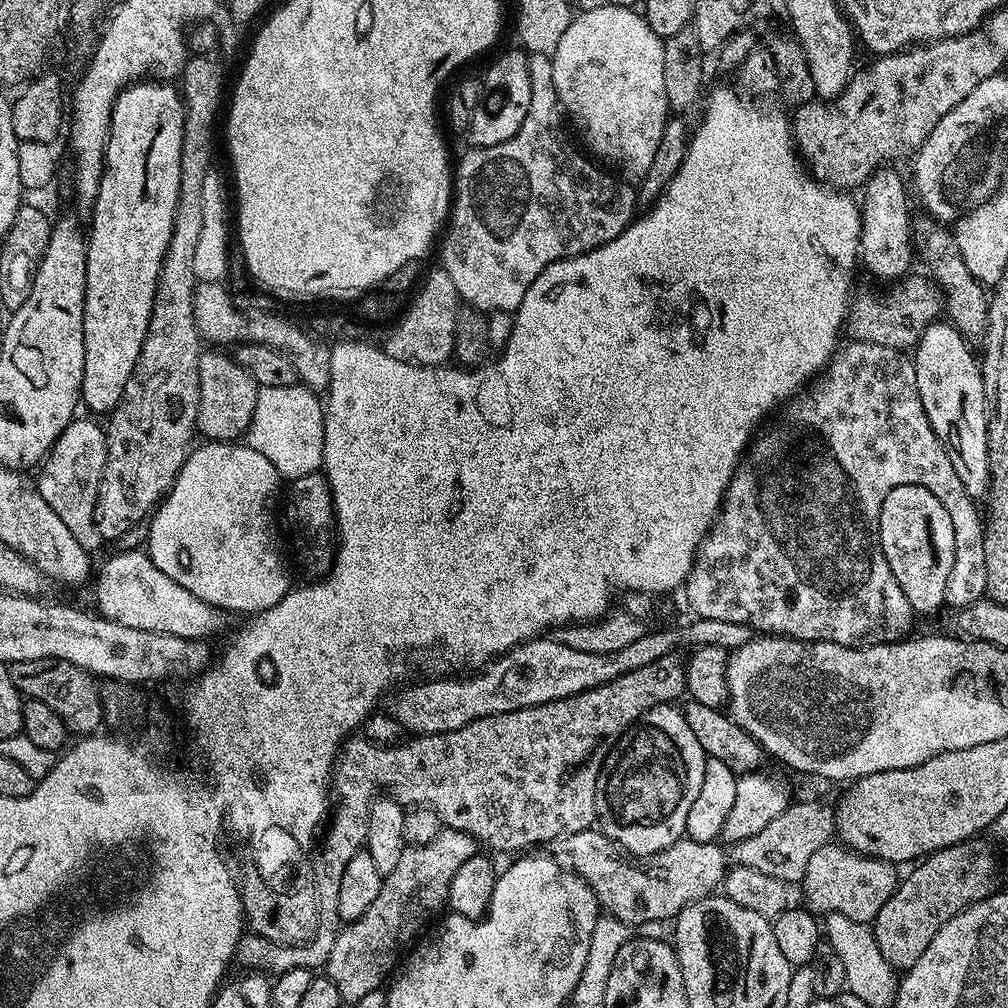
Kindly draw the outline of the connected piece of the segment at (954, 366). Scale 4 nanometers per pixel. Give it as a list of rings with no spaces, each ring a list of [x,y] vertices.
[[[951,323],[925,324],[922,338],[914,349],[914,363],[922,410],[940,443],[948,449],[954,474],[958,474],[969,496],[984,498],[988,495],[990,482],[988,405],[984,402],[980,360],[977,353],[975,356],[968,349],[968,344],[969,341]]]

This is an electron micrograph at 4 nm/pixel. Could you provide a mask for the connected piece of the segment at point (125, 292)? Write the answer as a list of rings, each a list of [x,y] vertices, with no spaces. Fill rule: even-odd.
[[[144,78],[133,82],[122,89],[112,107],[108,145],[104,151],[104,173],[98,186],[96,201],[92,203],[92,229],[86,232],[88,253],[86,254],[86,298],[84,299],[84,373],[82,374],[83,407],[92,412],[111,413],[116,403],[122,398],[122,390],[134,370],[134,362],[138,362],[138,354],[142,350],[142,342],[146,338],[146,326],[150,326],[150,310],[154,306],[154,290],[156,279],[162,270],[162,258],[166,258],[166,250],[170,246],[170,234],[174,230],[174,214],[180,193],[180,167],[182,166],[182,134],[184,133],[184,102],[181,93],[172,82],[161,82],[156,78]]]

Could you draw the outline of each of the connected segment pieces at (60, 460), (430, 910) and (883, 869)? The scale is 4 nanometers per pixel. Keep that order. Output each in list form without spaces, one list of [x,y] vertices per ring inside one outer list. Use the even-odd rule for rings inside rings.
[[[74,418],[66,426],[66,430],[62,430],[62,434],[56,439],[54,446],[39,465],[40,476],[35,477],[35,482],[36,489],[42,494],[42,498],[46,498],[50,510],[54,510],[54,514],[58,514],[58,518],[62,518],[62,523],[69,528],[70,534],[74,534],[74,538],[78,538],[78,546],[82,546],[89,554],[92,554],[95,553],[95,548],[101,547],[102,544],[96,525],[96,499],[100,493],[100,479],[106,466],[108,438],[101,425],[99,428],[92,420],[80,419]]]
[[[444,828],[428,844],[405,847],[402,858],[398,858],[398,866],[381,879],[378,898],[370,902],[360,918],[347,921],[336,933],[336,941],[328,955],[326,974],[334,986],[338,986],[338,994],[345,1005],[356,1005],[358,998],[381,987],[393,975],[402,953],[421,935],[419,932],[424,923],[431,916],[439,917],[445,911],[450,878],[454,878],[458,866],[477,852],[478,841],[453,828]]]
[[[829,842],[822,850],[814,850],[802,881],[803,903],[813,913],[844,914],[855,922],[871,925],[878,910],[894,894],[898,883],[897,869],[887,860],[875,860],[872,856],[861,856],[839,842]]]

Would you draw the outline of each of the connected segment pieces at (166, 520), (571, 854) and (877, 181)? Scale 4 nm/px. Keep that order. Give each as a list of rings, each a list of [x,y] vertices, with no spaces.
[[[204,442],[201,445],[184,461],[176,483],[168,489],[167,496],[147,525],[148,557],[162,574],[174,578],[178,586],[186,586],[190,594],[202,598],[202,602],[210,606],[223,608],[229,614],[265,612],[270,606],[282,602],[284,595],[294,587],[292,572],[280,549],[282,528],[278,523],[278,501],[282,496],[282,478],[274,462],[258,454],[258,450],[249,448],[247,443]]]
[[[599,830],[554,840],[550,852],[560,865],[588,883],[596,895],[597,905],[607,915],[629,926],[653,922],[654,919],[675,918],[682,909],[690,906],[690,902],[713,895],[723,885],[724,875],[730,867],[725,849],[716,842],[703,844],[685,838],[658,854],[637,859]]]
[[[881,166],[872,173],[871,178],[869,178],[868,183],[863,185],[862,193],[864,192],[864,204],[862,200],[862,207],[860,208],[860,251],[858,253],[859,259],[862,261],[862,268],[865,268],[872,276],[877,276],[880,280],[891,280],[891,282],[896,282],[901,278],[909,275],[910,269],[908,268],[912,264],[912,256],[914,260],[914,224],[913,221],[908,221],[908,196],[910,200],[910,192],[906,187],[906,180],[899,176],[895,172],[895,167],[892,166]]]

